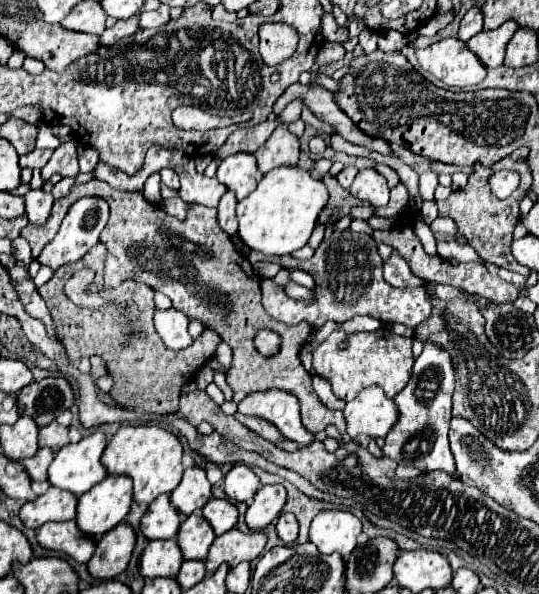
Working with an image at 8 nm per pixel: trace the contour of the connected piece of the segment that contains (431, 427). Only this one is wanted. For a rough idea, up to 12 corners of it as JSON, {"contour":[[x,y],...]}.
{"contour":[[425,343],[383,455],[455,473],[447,431],[455,371]]}

